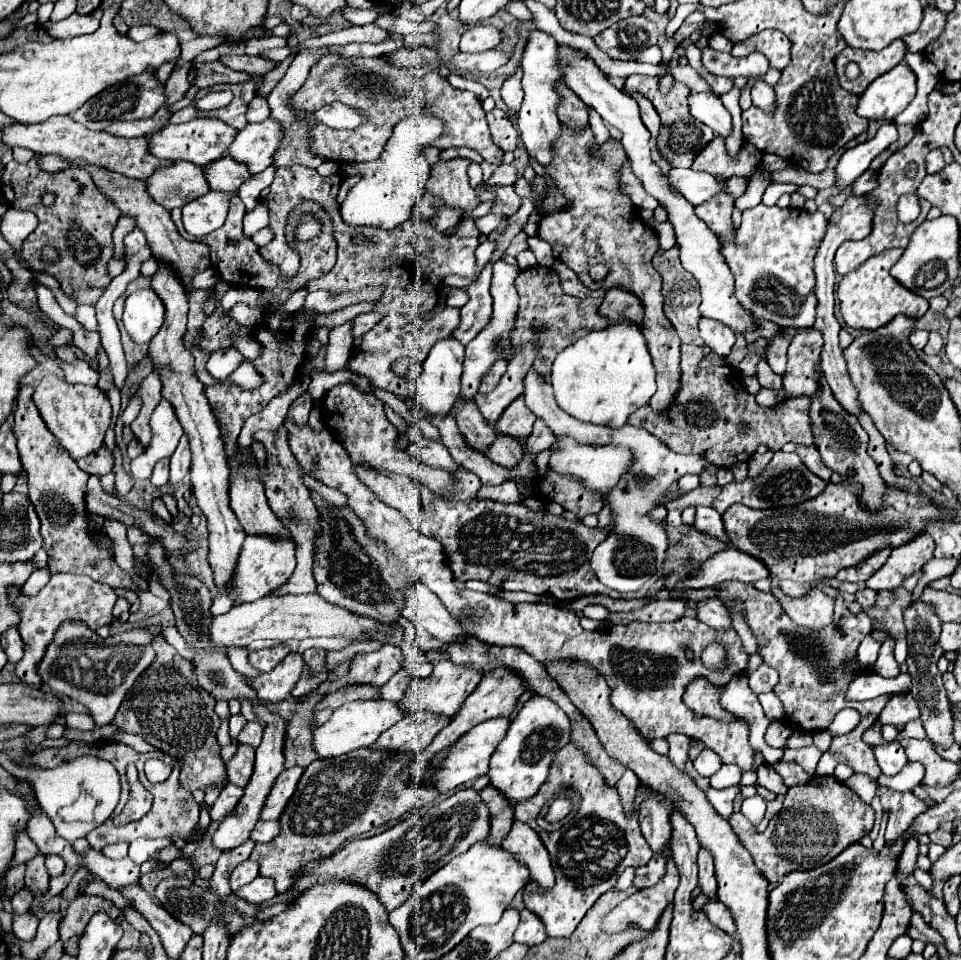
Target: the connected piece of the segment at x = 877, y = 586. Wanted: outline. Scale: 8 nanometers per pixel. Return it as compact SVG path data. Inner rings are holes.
M919 533L915 539L911 539L903 547L895 547L889 559L885 561L885 565L877 573L873 573L865 585L873 591L897 589L905 583L905 579L909 579L927 561L933 559L933 551L935 551L935 543L931 535Z

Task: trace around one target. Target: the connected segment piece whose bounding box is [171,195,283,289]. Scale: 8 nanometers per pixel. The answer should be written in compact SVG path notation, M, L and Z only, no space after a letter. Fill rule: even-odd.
M235 195L231 199L231 205L229 205L229 215L227 215L227 221L223 223L223 227L219 227L217 231L213 231L211 235L203 235L203 237L193 237L185 231L183 223L181 223L181 209L173 209L171 211L171 219L175 221L179 233L189 239L189 241L199 241L199 243L207 243L211 247L211 263L213 267L217 269L217 273L223 277L223 279L229 279L231 283L237 283L237 285L247 285L247 287L253 287L253 289L267 289L267 287L283 287L283 279L279 275L279 269L275 265L271 265L267 259L261 259L259 257L259 247L247 239L243 235L243 215L245 215L245 205L243 201Z

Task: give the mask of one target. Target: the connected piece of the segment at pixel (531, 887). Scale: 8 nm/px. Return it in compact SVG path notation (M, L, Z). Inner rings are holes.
M567 743L567 747L559 749L559 755L555 757L555 763L551 763L551 773L543 787L539 791L519 803L515 807L515 819L529 823L535 827L551 855L551 865L555 869L555 885L549 889L543 889L541 885L529 881L523 889L523 901L525 907L531 909L541 917L541 921L547 927L547 935L551 937L567 937L575 931L577 923L583 919L587 909L609 889L615 887L617 877L623 873L625 867L635 865L641 867L645 865L651 857L653 851L647 847L647 841L643 839L641 825L639 825L639 809L641 803L653 797L659 803L667 805L667 797L651 787L639 785L633 801L633 813L627 815L621 803L621 797L617 793L615 785L609 785L601 771L589 761L589 755L577 745L577 743ZM559 793L579 793L579 809L573 817L573 821L565 823L559 831L543 831L537 827L537 815L539 815L543 805L551 801ZM597 825L597 829L595 829ZM601 827L603 833L599 831ZM589 881L589 883L585 883Z

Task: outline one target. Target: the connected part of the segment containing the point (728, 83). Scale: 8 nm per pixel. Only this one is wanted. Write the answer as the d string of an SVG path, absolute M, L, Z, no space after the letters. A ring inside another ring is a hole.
M707 71L701 73L705 77L705 81L713 87L713 91L717 93L725 93L725 89L733 89L733 81L731 79L725 79L725 77L715 77L715 75L709 75Z

